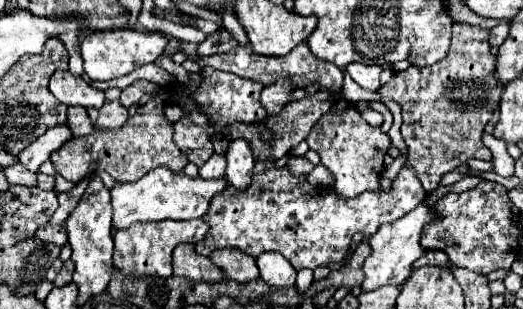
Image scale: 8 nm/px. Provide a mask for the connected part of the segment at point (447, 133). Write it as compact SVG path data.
M456 23L452 27L452 45L444 61L438 61L436 65L418 67L410 65L406 71L398 71L392 75L392 79L380 89L382 95L392 97L402 107L402 137L408 147L408 165L418 173L418 179L422 181L424 189L432 193L442 175L448 171L454 171L456 167L464 165L468 159L484 159L492 161L490 149L482 143L482 131L486 123L492 119L492 113L498 109L500 95L502 95L502 83L494 77L496 69L496 57L490 51L488 45L488 29Z

